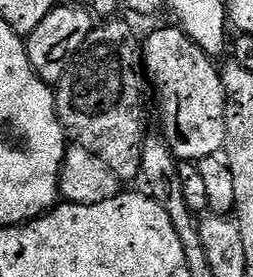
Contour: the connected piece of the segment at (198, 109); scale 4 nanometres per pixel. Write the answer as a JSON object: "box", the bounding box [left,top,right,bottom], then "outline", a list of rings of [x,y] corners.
{"box":[140,27,226,163],"outline":[[[173,27],[174,29],[154,29],[141,42],[140,48],[142,51],[142,63],[144,66],[145,76],[148,78],[149,84],[158,92],[158,101],[162,104],[162,129],[160,129],[161,136],[166,138],[168,147],[182,163],[196,163],[200,159],[204,159],[213,153],[223,152],[226,144],[226,88],[222,82],[222,74],[219,66],[216,64],[215,58],[208,56],[204,50],[196,44],[195,41],[189,37],[181,27]]]}

